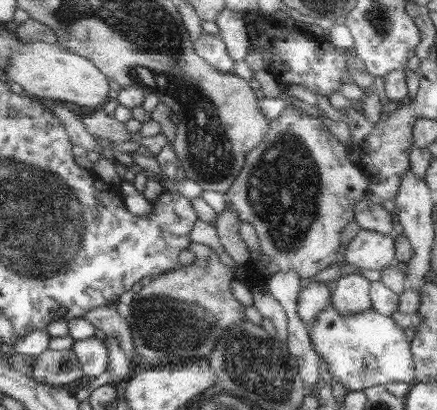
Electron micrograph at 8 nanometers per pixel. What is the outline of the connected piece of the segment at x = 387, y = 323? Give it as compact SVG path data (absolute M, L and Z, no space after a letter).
M328 302L316 319L310 321L307 331L311 348L322 358L326 372L347 391L363 391L378 384L410 383L412 380L412 354L403 329L372 306L360 313L340 315Z

